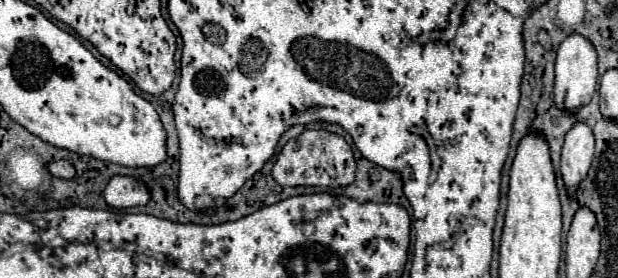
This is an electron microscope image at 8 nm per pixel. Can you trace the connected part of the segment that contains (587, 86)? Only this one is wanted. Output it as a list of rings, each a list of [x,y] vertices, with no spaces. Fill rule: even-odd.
[[[570,35],[566,37],[556,55],[556,85],[554,85],[554,101],[560,109],[574,111],[582,105],[586,105],[598,85],[598,71],[596,71],[596,49],[594,45],[582,37],[582,35]]]

